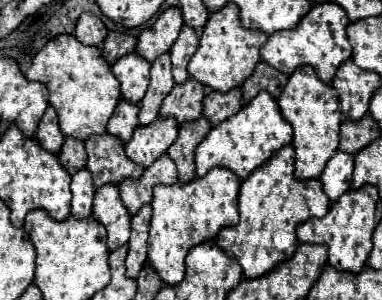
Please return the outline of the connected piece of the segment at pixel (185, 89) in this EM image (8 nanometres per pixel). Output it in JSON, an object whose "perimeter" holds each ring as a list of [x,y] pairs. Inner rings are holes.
{"perimeter":[[[188,80],[184,84],[176,84],[172,92],[164,98],[164,104],[160,108],[160,118],[176,118],[178,124],[198,120],[202,116],[202,98],[204,98],[204,86],[196,84],[196,80]]]}

